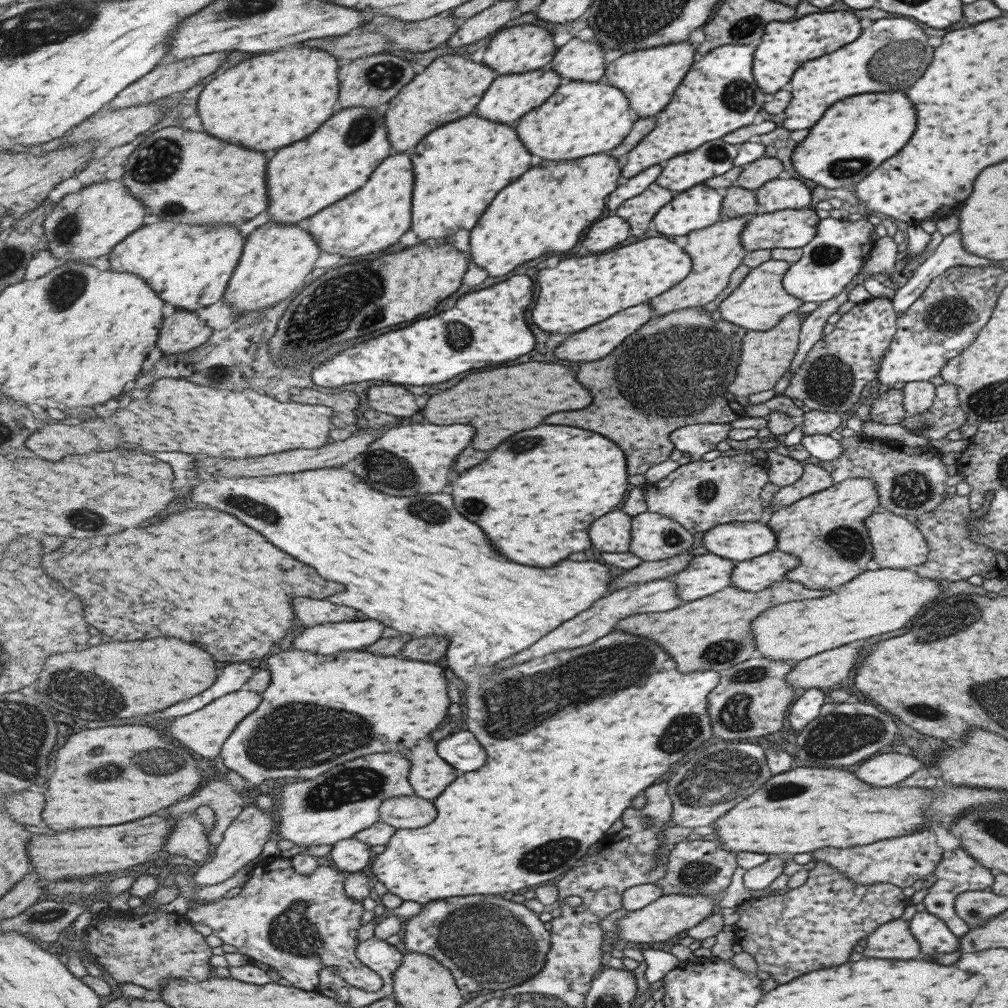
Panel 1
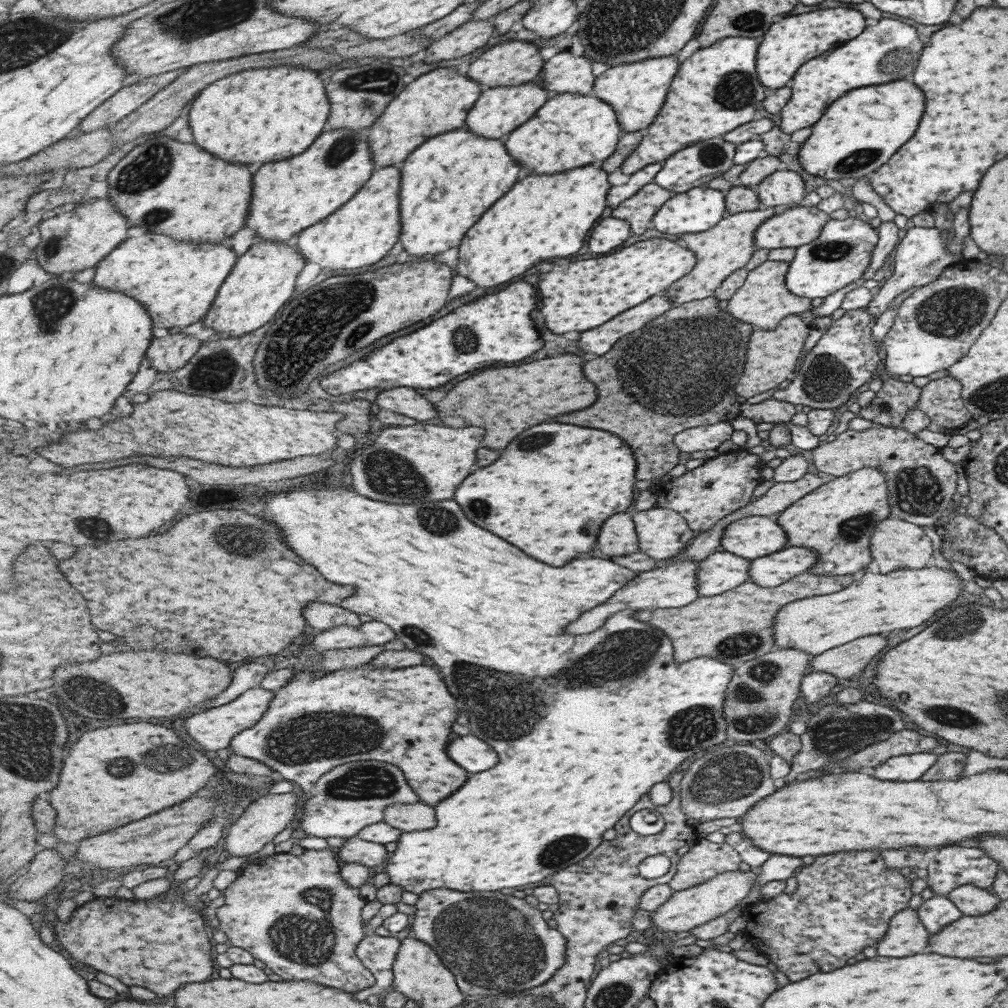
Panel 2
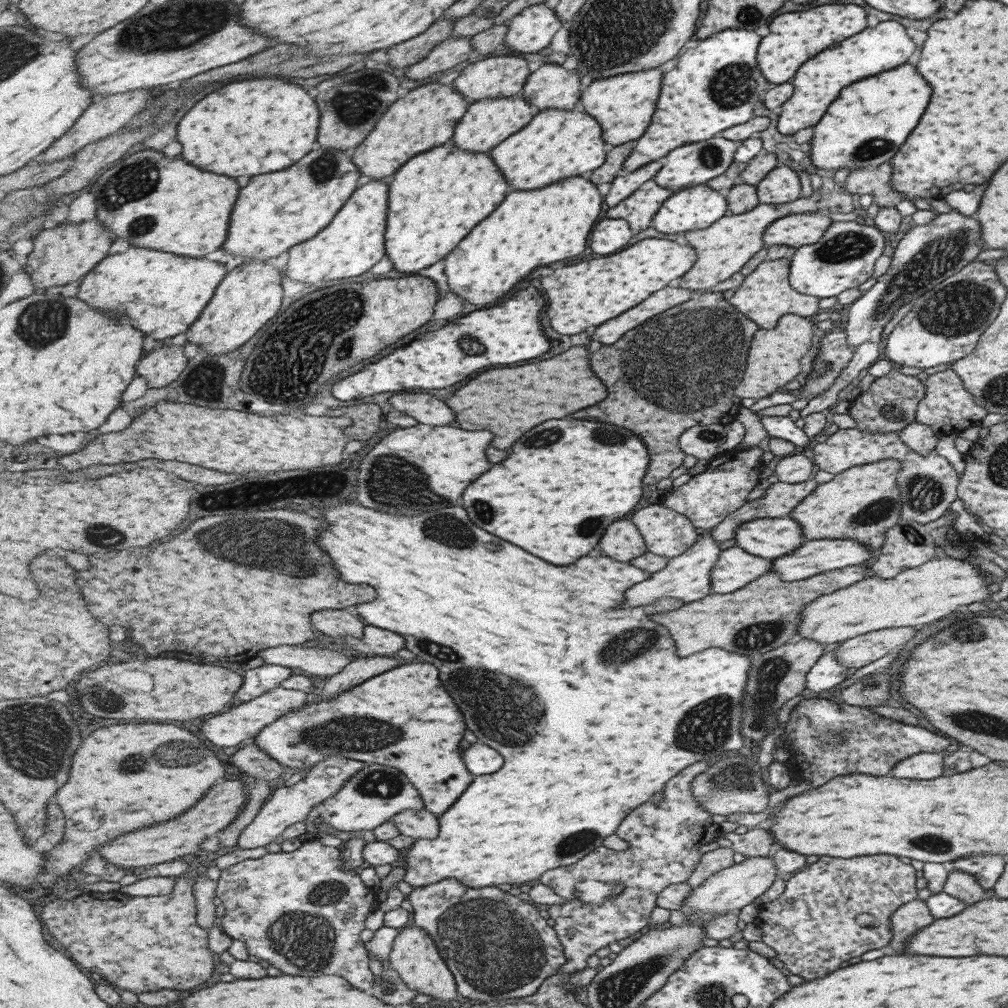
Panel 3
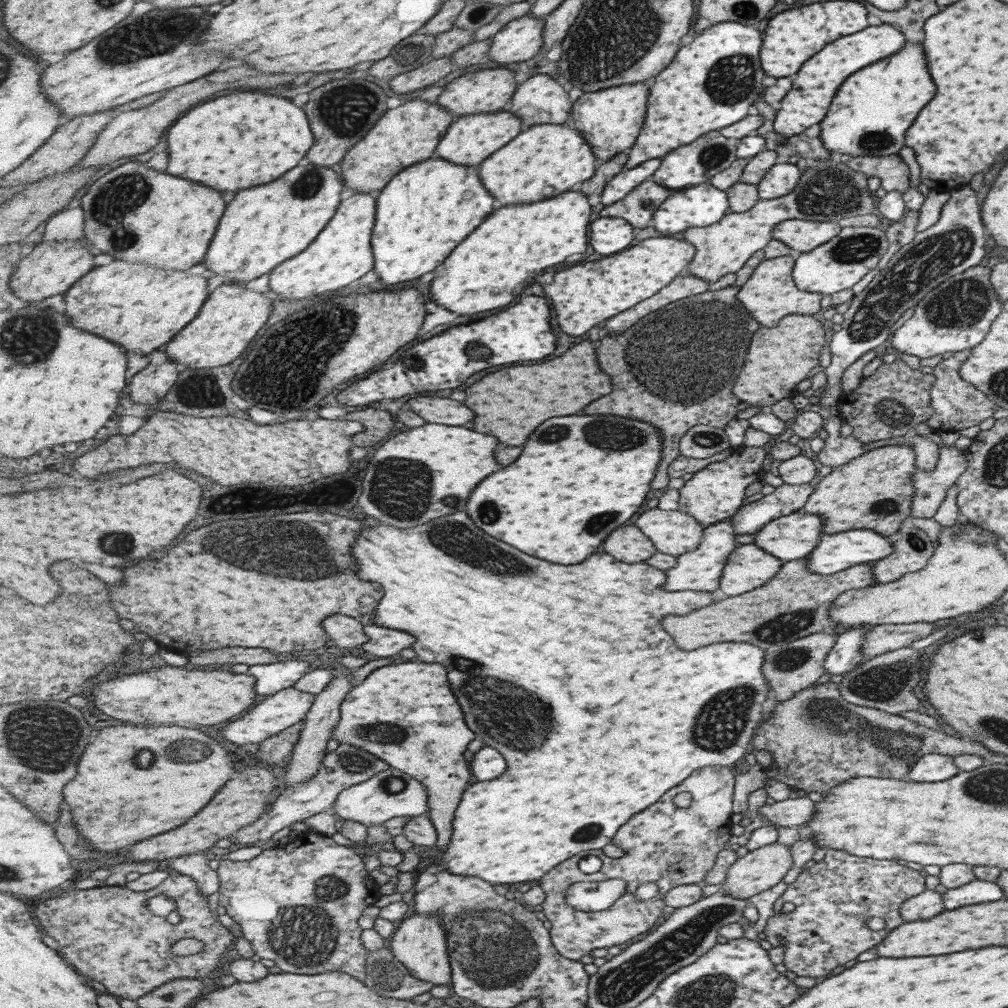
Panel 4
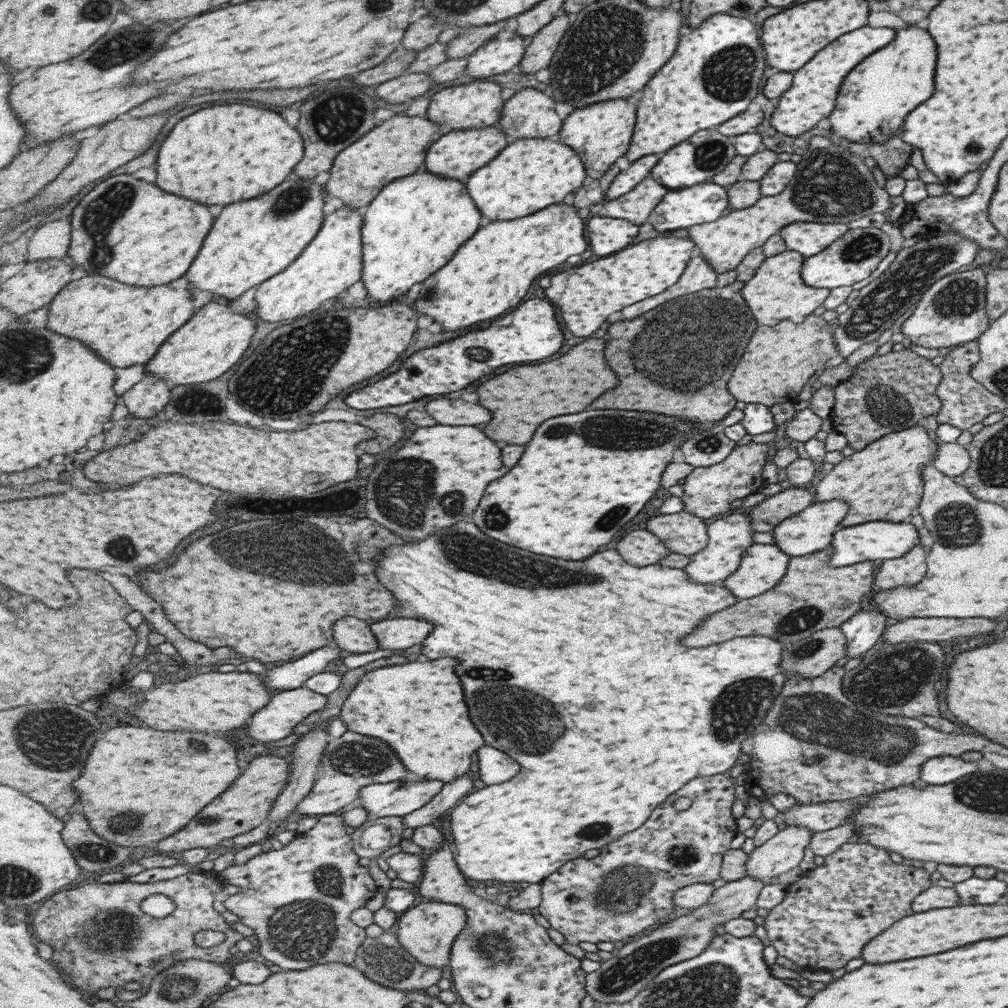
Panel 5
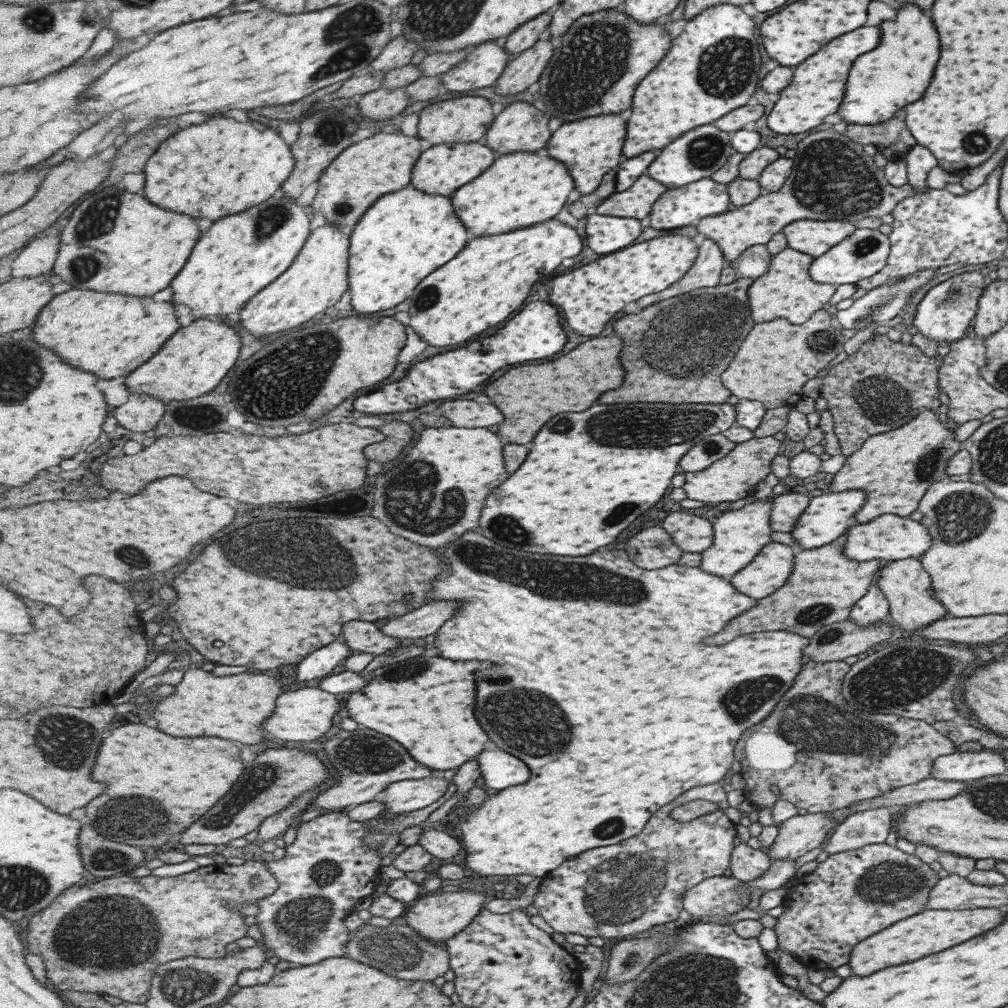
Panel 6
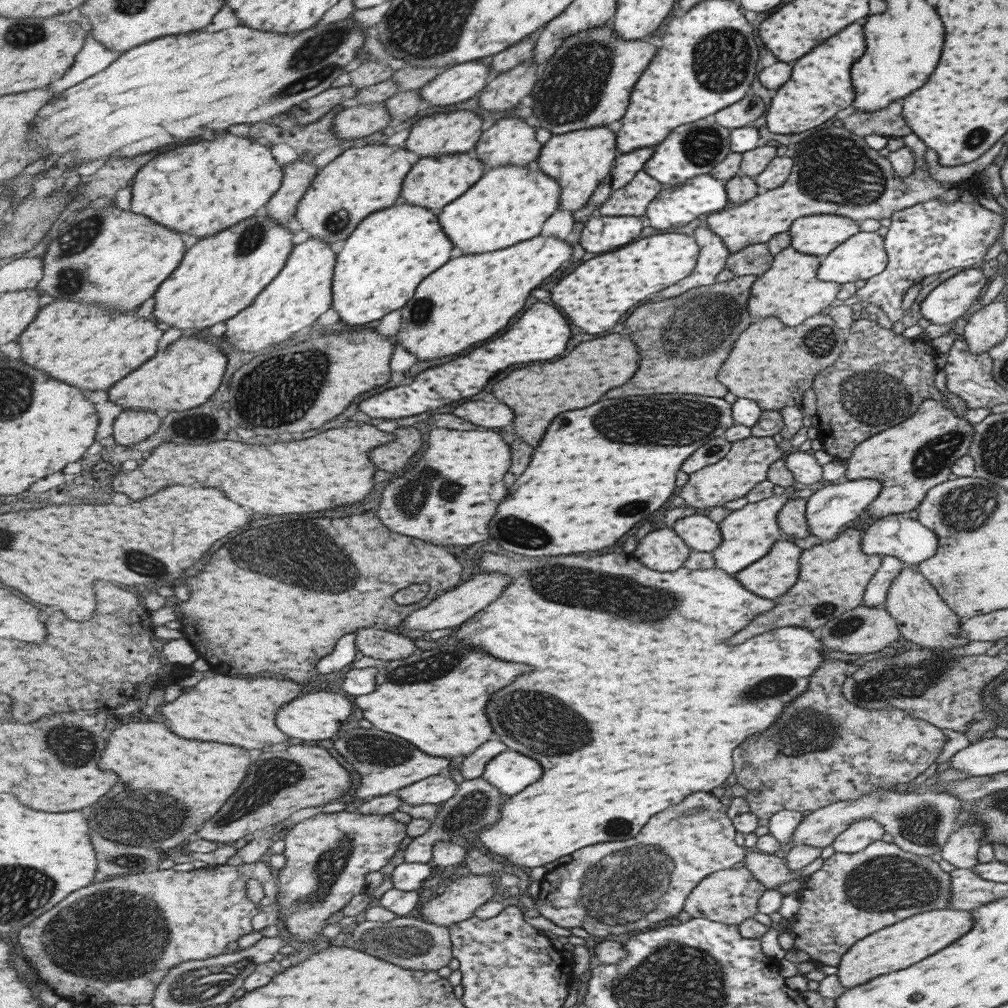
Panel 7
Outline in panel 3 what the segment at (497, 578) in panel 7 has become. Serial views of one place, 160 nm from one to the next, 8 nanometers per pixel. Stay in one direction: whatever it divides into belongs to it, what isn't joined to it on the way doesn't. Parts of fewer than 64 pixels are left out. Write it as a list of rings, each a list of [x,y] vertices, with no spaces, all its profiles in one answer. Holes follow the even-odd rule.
[[[373,625],[365,628],[363,638],[347,636],[345,640],[354,650],[377,656],[393,656],[405,648],[405,638],[401,634]]]

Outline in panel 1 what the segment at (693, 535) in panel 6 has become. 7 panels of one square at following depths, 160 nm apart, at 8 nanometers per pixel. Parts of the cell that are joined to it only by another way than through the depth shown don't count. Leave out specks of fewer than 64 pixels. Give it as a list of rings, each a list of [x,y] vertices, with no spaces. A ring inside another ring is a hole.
[[[644,512],[633,517],[631,551],[644,561],[673,558],[695,544],[695,536],[684,526],[656,512]]]

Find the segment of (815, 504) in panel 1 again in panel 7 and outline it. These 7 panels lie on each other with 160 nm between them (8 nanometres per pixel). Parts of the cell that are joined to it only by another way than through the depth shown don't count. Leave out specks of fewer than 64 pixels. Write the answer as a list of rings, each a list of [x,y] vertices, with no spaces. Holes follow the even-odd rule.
[[[925,399],[916,411],[903,422],[862,440],[853,448],[847,459],[844,480],[877,480],[881,484],[879,495],[865,508],[871,518],[879,518],[891,514],[906,514],[917,507],[929,488],[947,480],[951,465],[963,455],[969,454],[968,449],[973,436],[973,427],[967,419],[955,415],[953,409],[943,407],[941,401]]]

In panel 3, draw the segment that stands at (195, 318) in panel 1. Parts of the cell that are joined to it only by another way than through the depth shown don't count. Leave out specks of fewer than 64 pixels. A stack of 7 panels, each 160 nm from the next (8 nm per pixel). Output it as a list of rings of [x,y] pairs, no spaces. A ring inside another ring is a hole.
[[[166,344],[144,356],[136,369],[149,388],[163,388],[180,378],[188,362],[183,346]]]

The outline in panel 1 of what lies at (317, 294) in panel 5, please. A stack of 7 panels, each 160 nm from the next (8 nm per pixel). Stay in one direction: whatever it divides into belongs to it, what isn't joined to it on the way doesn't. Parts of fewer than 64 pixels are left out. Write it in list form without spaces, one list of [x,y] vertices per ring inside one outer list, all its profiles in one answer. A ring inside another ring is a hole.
[[[411,150],[392,154],[376,168],[363,188],[312,216],[307,229],[323,253],[349,258],[384,254],[397,248],[401,236],[412,228],[415,183]]]

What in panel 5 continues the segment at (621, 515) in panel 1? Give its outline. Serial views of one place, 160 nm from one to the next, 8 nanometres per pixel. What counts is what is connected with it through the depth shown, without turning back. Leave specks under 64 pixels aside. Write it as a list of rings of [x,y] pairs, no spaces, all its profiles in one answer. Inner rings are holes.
[[[635,530],[627,534],[619,544],[617,550],[629,564],[645,567],[660,564],[663,558],[667,558],[672,550],[661,538],[651,534],[649,530]]]

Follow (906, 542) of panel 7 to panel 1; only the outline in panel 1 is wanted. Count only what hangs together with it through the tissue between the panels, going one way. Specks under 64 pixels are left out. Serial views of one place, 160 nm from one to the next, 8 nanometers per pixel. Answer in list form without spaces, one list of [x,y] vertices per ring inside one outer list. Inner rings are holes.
[[[780,550],[769,551],[755,559],[735,563],[730,586],[747,592],[761,591],[769,587],[771,582],[779,582],[779,578],[795,566],[795,556]]]

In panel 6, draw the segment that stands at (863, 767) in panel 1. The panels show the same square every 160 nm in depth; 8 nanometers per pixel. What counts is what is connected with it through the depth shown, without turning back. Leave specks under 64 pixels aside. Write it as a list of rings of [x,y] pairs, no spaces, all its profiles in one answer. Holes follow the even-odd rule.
[[[955,751],[933,760],[929,776],[936,779],[968,782],[1006,774],[1003,757],[995,751]]]

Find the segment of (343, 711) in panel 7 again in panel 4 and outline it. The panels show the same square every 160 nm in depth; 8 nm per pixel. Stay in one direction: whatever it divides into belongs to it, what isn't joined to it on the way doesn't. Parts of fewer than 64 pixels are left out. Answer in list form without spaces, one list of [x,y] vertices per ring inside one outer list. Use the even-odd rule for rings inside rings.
[[[295,687],[285,688],[277,692],[276,695],[269,695],[269,698],[262,698],[259,703],[241,716],[241,720],[231,720],[231,724],[223,730],[225,736],[235,742],[235,744],[259,744],[287,730],[289,726],[297,724],[299,720],[305,720],[308,712],[312,710],[313,703],[316,702],[316,694],[299,690]]]

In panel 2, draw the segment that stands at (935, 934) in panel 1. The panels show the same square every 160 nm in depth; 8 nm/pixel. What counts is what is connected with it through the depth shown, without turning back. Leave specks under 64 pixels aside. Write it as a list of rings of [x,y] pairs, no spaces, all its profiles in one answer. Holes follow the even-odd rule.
[[[933,895],[916,908],[917,916],[929,934],[935,934],[945,924],[951,924],[962,914],[959,909],[946,897]]]

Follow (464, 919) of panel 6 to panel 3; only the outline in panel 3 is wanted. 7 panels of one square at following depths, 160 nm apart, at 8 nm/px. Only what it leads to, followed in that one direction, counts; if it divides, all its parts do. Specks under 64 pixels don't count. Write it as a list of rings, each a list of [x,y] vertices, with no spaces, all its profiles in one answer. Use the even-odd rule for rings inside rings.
[[[416,924],[404,928],[395,939],[389,966],[399,971],[403,982],[411,989],[418,990],[438,1000],[453,1000],[457,996],[458,985],[452,970],[437,949],[434,938],[424,928]]]

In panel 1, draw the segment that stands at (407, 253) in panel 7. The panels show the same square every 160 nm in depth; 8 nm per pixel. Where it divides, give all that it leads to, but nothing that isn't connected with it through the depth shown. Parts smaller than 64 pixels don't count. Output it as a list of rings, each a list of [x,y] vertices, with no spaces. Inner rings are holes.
[[[476,112],[430,132],[411,153],[417,172],[412,230],[427,242],[448,240],[459,230],[472,231],[493,198],[523,176],[533,160],[515,126],[495,123]]]

